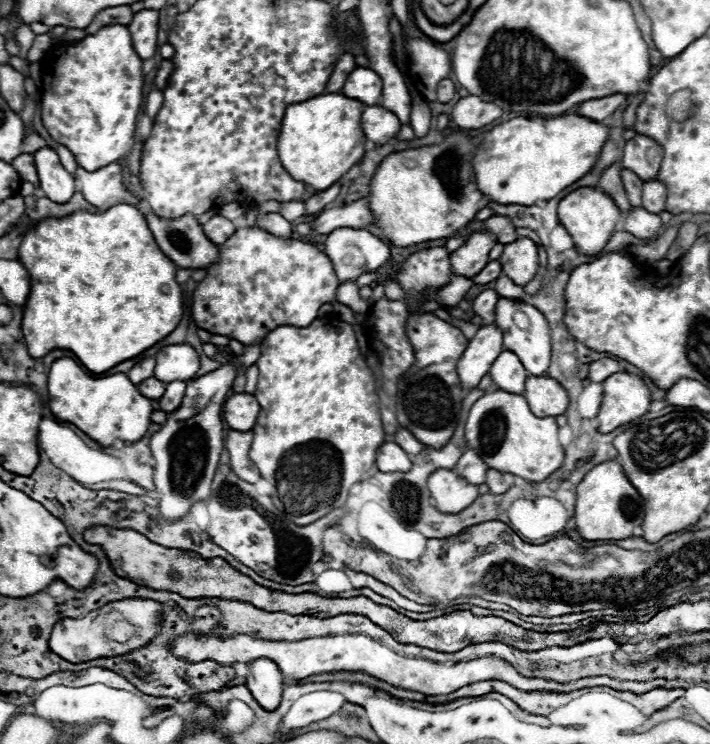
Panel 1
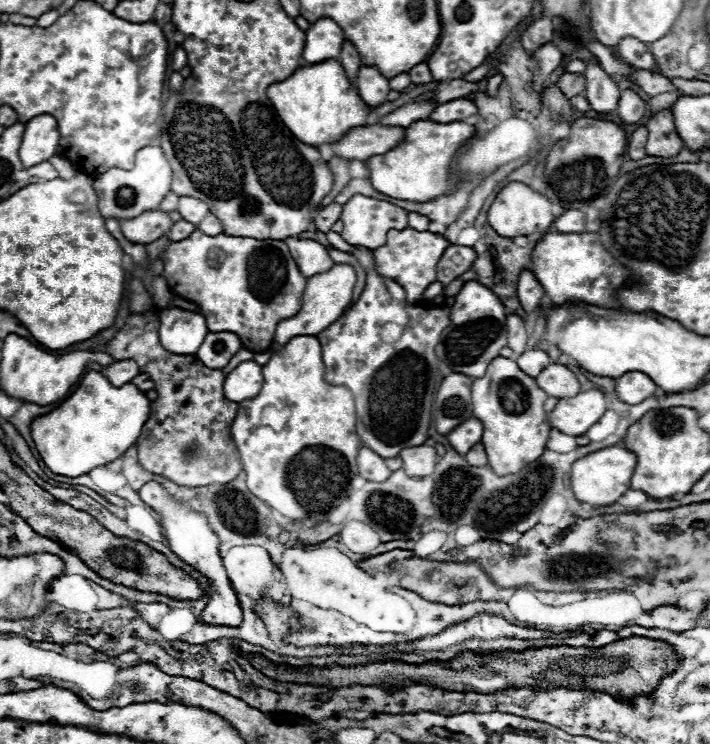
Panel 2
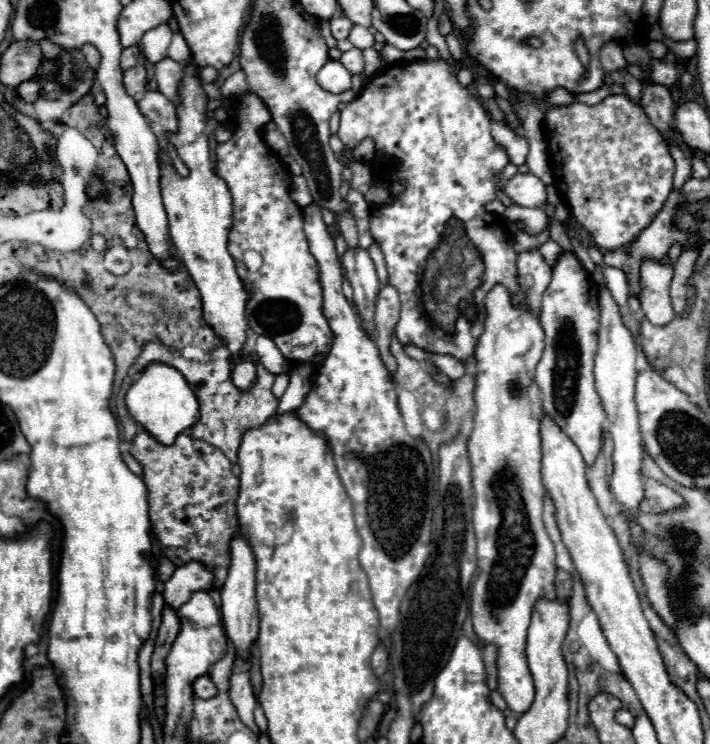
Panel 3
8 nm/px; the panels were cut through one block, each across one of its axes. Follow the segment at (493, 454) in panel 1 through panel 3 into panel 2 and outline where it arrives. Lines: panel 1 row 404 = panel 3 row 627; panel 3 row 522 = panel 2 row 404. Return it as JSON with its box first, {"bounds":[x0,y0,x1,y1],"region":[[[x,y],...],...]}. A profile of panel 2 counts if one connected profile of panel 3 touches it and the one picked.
{"bounds":[472,358,550,476],"region":[[[494,358],[482,378],[472,384],[474,418],[484,424],[482,444],[488,454],[488,466],[498,476],[520,472],[524,466],[540,458],[546,450],[550,422],[544,412],[546,392],[536,386],[536,380],[524,374],[510,358]]]}

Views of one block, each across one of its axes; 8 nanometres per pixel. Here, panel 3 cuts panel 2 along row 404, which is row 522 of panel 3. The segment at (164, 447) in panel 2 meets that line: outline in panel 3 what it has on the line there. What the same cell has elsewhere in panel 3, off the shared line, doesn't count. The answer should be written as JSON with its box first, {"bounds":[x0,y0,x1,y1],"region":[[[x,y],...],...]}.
{"bounds":[130,430,238,590],"region":[[[146,430],[132,440],[130,454],[140,462],[142,478],[146,472],[150,522],[158,548],[176,566],[192,560],[204,564],[214,574],[214,590],[220,590],[230,568],[230,542],[238,534],[238,478],[232,474],[230,460],[216,446],[188,434],[164,446]]]}

